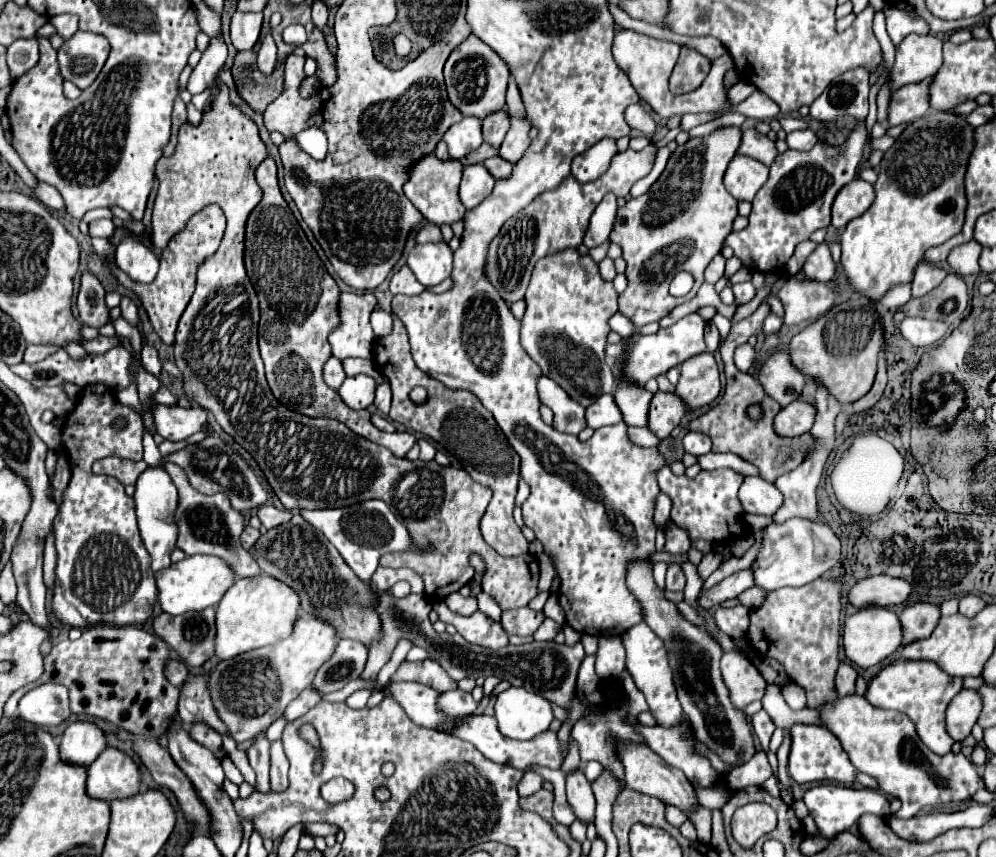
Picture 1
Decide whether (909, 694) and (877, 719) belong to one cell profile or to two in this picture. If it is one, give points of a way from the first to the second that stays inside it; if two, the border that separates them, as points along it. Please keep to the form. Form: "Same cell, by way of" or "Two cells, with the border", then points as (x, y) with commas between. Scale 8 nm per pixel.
Two cells, with the border (865, 697), (868, 703), (874, 707), (883, 710), (899, 711), (907, 715), (914, 722), (920, 741), (932, 753), (944, 756), (951, 752)

